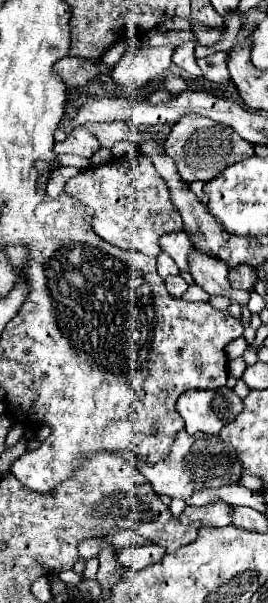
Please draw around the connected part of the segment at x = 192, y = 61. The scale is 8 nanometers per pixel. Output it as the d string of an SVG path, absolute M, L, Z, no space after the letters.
M182 44L182 46L178 46L174 50L172 62L176 66L180 66L182 70L186 70L190 78L202 78L202 72L196 66L196 58L194 58L194 44Z

